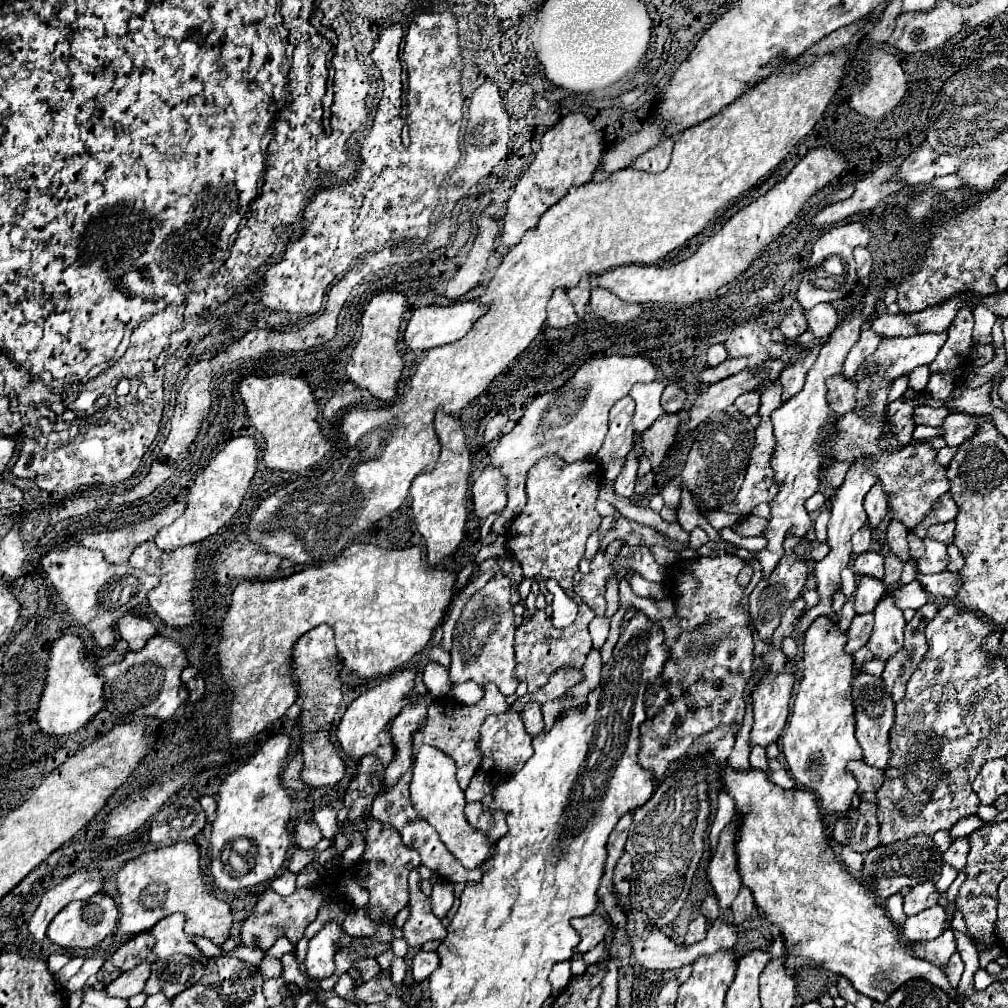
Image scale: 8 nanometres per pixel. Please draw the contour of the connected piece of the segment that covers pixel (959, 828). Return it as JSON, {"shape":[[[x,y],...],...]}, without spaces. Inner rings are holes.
{"shape":[[[965,816],[957,822],[957,826],[951,828],[951,834],[955,838],[963,838],[963,836],[969,836],[971,832],[975,832],[979,826],[985,826],[987,822],[983,822],[979,816]]]}

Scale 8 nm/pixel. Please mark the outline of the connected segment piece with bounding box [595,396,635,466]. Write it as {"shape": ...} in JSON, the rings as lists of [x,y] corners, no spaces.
{"shape":[[[631,396],[617,400],[615,406],[611,408],[609,432],[607,432],[607,438],[601,446],[601,450],[595,456],[599,460],[599,464],[605,466],[615,458],[625,458],[625,454],[633,446],[633,434],[635,434],[635,430],[631,426],[633,412],[635,412],[635,402]]]}

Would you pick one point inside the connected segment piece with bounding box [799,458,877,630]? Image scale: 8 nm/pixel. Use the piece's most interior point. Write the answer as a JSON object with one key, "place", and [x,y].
{"place":[847,513]}

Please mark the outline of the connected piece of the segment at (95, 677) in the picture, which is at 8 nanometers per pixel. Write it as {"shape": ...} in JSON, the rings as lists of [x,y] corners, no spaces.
{"shape":[[[75,634],[61,636],[49,648],[49,658],[45,662],[47,678],[45,692],[37,710],[37,724],[43,732],[53,736],[75,734],[81,730],[101,708],[103,708],[103,686],[105,680],[99,676],[99,668],[89,660],[83,650],[83,638]]]}

